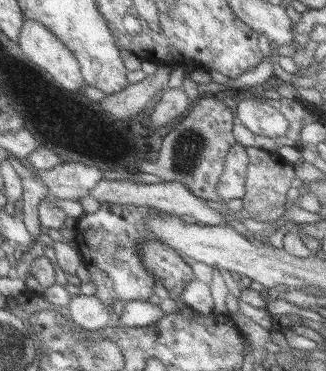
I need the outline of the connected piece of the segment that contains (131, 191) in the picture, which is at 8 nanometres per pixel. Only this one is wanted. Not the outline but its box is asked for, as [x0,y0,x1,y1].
[89,180,227,226]

